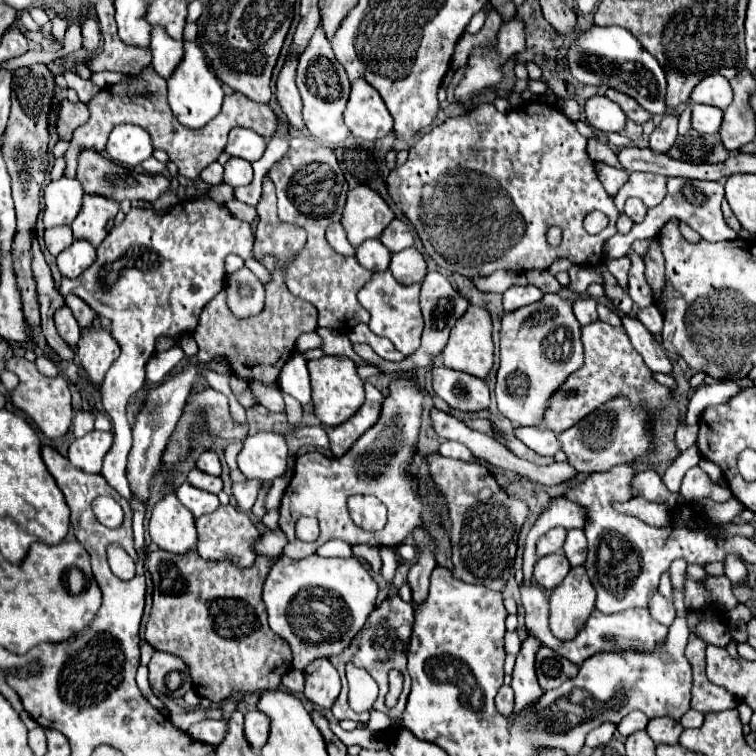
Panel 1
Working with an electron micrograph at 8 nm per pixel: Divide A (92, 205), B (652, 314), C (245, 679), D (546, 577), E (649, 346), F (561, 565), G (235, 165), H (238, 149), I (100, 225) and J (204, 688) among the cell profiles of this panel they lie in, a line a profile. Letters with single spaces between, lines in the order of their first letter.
A I
B
C J
D F
E
G
H

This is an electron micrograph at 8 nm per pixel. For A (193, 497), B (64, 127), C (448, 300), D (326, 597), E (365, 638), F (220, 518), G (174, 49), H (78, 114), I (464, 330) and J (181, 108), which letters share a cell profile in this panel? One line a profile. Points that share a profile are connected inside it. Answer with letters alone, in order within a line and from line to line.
A
B H
C
D
E
F
G
I
J

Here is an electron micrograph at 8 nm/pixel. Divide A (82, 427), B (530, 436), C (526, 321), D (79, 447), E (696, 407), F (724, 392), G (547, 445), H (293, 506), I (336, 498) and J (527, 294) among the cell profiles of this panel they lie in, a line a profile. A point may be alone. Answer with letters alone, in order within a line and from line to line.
A
B G
C
D
E F
H I
J

